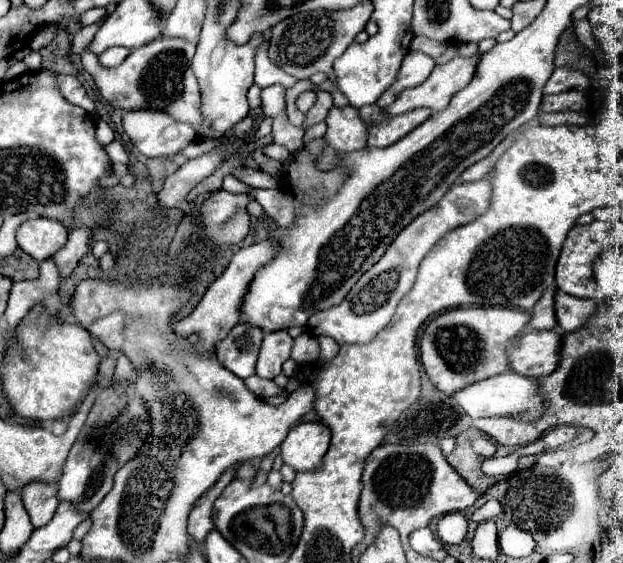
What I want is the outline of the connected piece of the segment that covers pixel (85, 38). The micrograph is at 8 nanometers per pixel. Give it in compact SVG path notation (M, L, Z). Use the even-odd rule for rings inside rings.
M102 20L96 22L96 24L92 24L92 26L84 26L84 28L74 36L74 40L72 40L72 52L74 52L74 54L82 54L82 50L92 42L92 36L94 36L96 30L100 28L100 24L102 24Z

